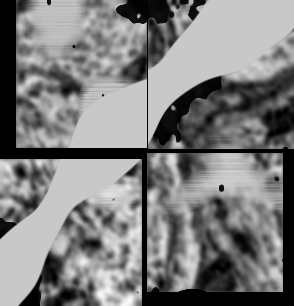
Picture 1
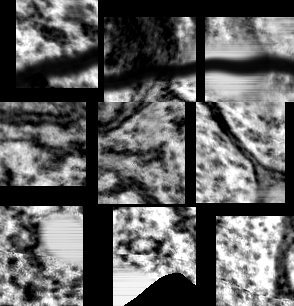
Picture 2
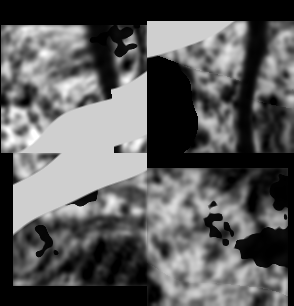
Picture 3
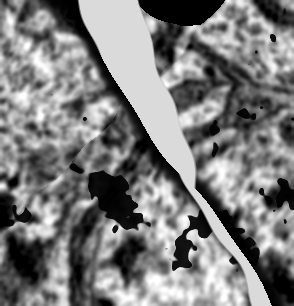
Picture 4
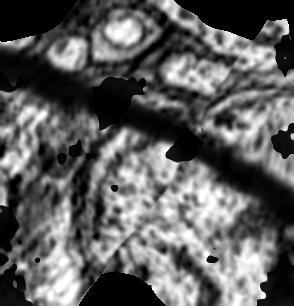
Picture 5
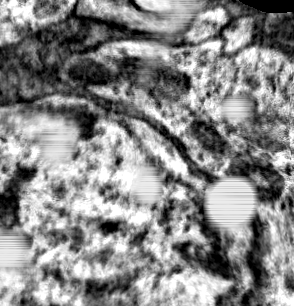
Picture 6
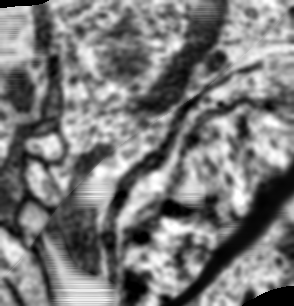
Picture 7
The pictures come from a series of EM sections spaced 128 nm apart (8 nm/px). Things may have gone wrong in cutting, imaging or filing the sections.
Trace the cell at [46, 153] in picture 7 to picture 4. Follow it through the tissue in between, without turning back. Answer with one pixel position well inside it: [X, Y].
[37, 21]

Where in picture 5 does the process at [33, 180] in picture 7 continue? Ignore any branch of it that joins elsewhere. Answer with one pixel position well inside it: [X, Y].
[68, 53]

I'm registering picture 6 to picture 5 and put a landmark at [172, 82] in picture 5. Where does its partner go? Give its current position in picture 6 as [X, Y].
[100, 39]

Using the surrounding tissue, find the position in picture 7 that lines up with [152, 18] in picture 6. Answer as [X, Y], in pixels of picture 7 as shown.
[32, 211]

